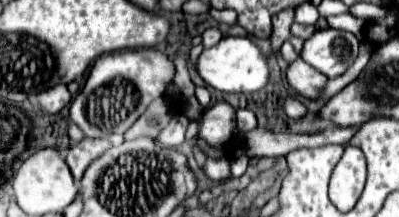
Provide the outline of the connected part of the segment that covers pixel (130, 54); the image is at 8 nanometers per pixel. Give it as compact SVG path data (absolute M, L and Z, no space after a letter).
M142 48L136 50L122 50L102 55L90 69L84 89L76 95L70 105L70 119L84 131L86 137L108 137L110 133L124 133L144 111L146 107L164 95L166 85L174 79L174 65L172 61L160 53L156 48Z

